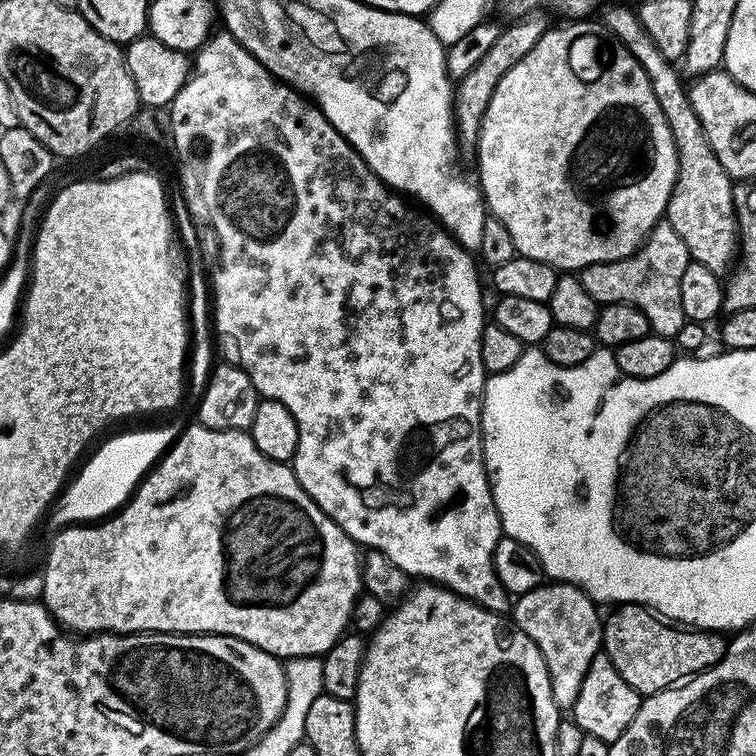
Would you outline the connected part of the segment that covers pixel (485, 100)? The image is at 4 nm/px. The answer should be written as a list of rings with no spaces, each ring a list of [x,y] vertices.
[[[543,11],[530,12],[527,16],[521,17],[512,25],[501,27],[500,34],[494,46],[490,48],[490,54],[486,54],[486,58],[482,58],[482,62],[478,62],[478,66],[474,66],[474,70],[470,70],[470,74],[466,74],[454,88],[454,115],[456,118],[456,131],[458,140],[461,145],[475,145],[480,138],[480,119],[486,114],[486,106],[490,106],[490,98],[494,94],[494,90],[498,86],[498,82],[502,82],[502,78],[506,78],[506,74],[514,66],[518,66],[518,62],[522,62],[522,58],[526,58],[526,54],[530,54],[530,50],[534,50],[539,46],[544,35],[550,30],[550,23]]]

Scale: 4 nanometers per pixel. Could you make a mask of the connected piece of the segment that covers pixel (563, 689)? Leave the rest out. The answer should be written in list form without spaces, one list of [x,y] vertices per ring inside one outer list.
[[[544,582],[540,587],[515,597],[510,616],[516,619],[515,627],[538,646],[548,667],[554,702],[561,710],[572,709],[590,670],[590,662],[601,655],[602,615],[599,610],[597,601],[583,588],[563,582]]]

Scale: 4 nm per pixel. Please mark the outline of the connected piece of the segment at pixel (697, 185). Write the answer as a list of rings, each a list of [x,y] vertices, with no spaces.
[[[612,4],[605,10],[602,23],[619,38],[622,46],[626,46],[634,62],[638,62],[638,66],[646,70],[646,78],[650,78],[650,90],[654,90],[654,98],[658,98],[662,114],[666,114],[670,134],[674,134],[678,174],[668,203],[666,219],[670,222],[674,234],[678,234],[678,238],[686,242],[686,250],[695,263],[706,266],[706,270],[717,274],[727,273],[738,256],[736,207],[732,197],[734,181],[726,174],[722,162],[718,162],[718,154],[714,154],[706,138],[706,130],[702,130],[702,122],[698,122],[698,114],[694,114],[688,88],[680,81],[681,73],[677,65],[662,58],[658,46],[650,42],[650,34],[646,34],[635,7]]]

